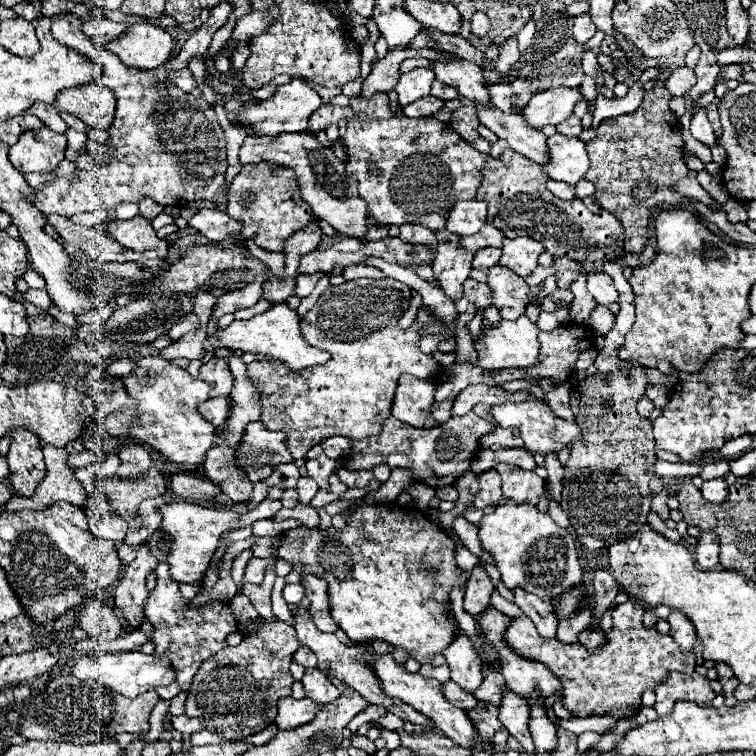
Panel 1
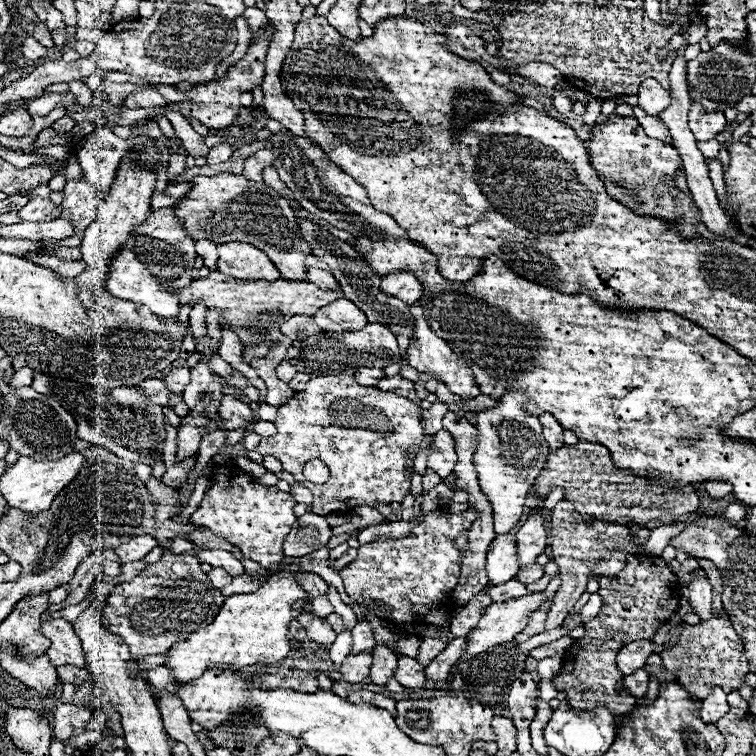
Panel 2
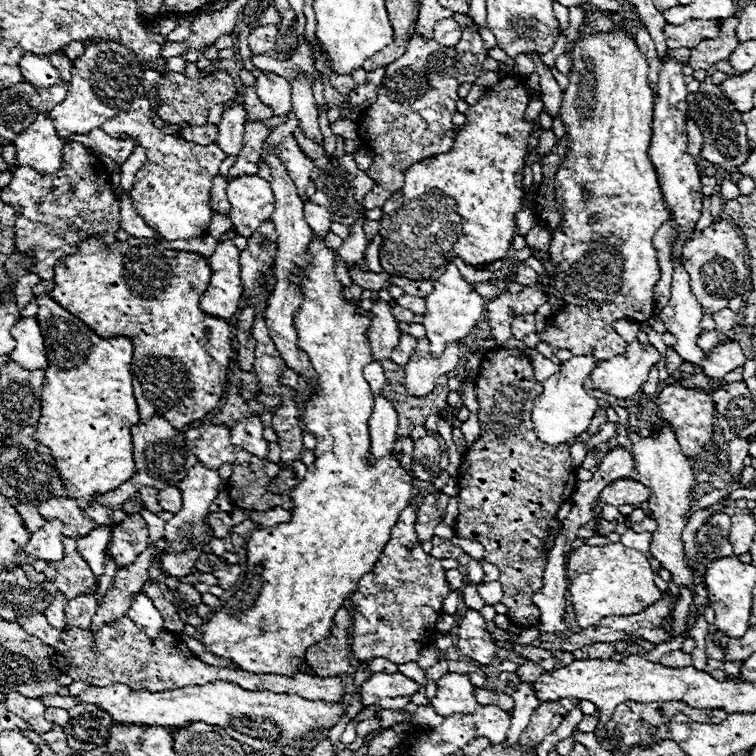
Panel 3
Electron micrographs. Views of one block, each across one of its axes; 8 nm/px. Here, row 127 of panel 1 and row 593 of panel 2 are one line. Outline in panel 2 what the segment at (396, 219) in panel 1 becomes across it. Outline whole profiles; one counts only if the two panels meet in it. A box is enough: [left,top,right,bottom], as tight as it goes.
[340,510,476,666]

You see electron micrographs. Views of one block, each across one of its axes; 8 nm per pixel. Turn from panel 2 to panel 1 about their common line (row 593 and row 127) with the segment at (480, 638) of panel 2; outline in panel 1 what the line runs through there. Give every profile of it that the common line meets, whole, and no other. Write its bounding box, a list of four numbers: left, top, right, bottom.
[522,88,584,128]

